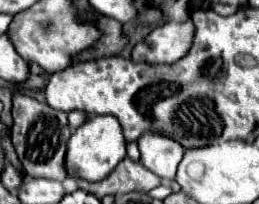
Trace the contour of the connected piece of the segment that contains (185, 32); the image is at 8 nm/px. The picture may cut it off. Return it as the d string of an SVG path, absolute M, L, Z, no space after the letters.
M192 20L166 22L164 26L158 26L156 30L152 30L144 42L134 46L132 58L138 60L138 62L148 62L148 64L172 64L172 62L176 62L176 60L180 60L182 56L188 54L188 50L192 48L192 40L194 40Z

